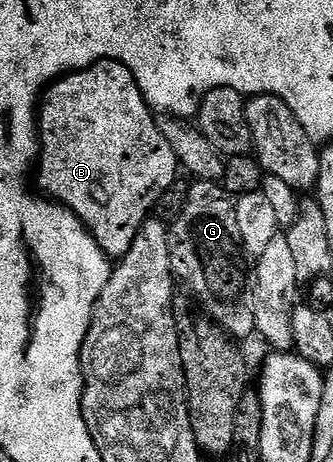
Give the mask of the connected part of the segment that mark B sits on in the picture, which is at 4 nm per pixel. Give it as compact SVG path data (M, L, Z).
M103 60L86 70L64 75L40 99L36 189L44 197L66 206L89 229L89 235L109 259L119 260L131 252L139 228L156 211L153 209L157 201L172 188L177 174L175 152L171 152L171 144L167 144L154 111L145 103L135 76L123 64Z

